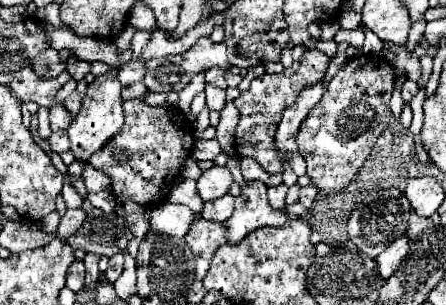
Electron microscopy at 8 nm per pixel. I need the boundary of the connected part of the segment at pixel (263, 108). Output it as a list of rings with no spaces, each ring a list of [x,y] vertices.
[[[306,51],[299,61],[298,71],[292,73],[290,77],[282,75],[264,75],[258,77],[250,83],[248,91],[242,91],[242,95],[234,101],[234,105],[240,109],[240,123],[236,127],[236,153],[238,157],[250,157],[258,161],[266,173],[282,173],[282,159],[278,159],[278,151],[274,151],[274,131],[278,129],[278,119],[282,117],[282,111],[294,103],[298,93],[314,85],[322,79],[326,73],[328,65],[328,55],[320,51]]]

